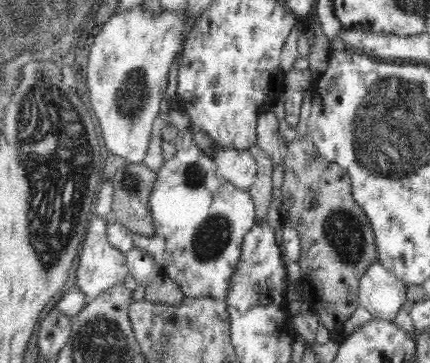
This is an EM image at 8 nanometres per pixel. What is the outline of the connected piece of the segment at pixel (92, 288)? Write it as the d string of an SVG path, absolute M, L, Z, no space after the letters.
M92 217L87 232L85 233L84 246L80 252L78 268L76 272L75 288L84 295L87 300L105 294L110 288L123 285L129 273L129 266L124 253L117 250L108 236L107 222L99 218Z

